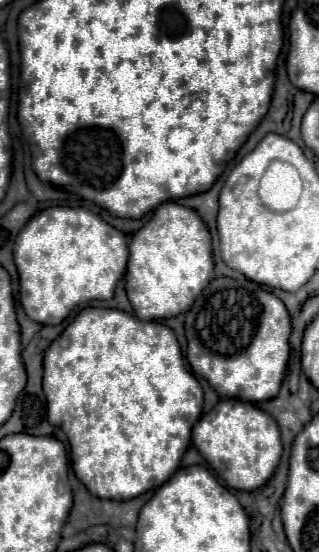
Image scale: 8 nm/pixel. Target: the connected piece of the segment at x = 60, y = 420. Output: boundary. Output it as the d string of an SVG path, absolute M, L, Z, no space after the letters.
M84 308L72 324L48 346L44 354L44 394L48 402L48 422L62 428L70 442L72 452L72 466L78 476L78 480L98 498L112 498L112 500L130 500L134 496L140 496L144 492L160 488L170 476L178 470L182 454L190 446L190 432L202 415L204 394L202 386L194 378L194 374L186 368L184 356L180 350L180 344L170 328L158 322L142 322L134 314L126 314L122 310L110 310L110 308Z

